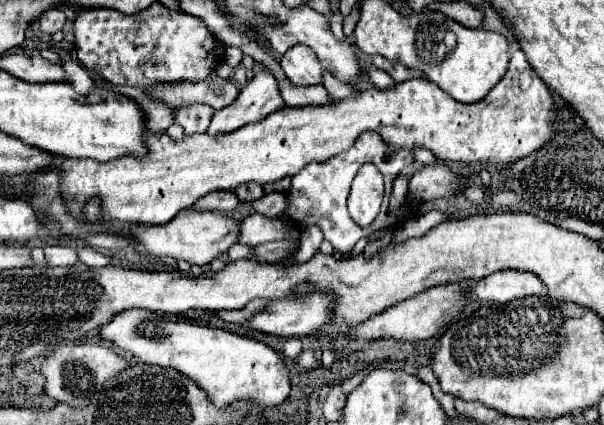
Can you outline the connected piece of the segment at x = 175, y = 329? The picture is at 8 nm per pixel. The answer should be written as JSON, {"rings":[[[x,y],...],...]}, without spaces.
{"rings":[[[127,308],[127,310],[121,310],[119,314],[115,314],[115,318],[107,326],[101,326],[99,336],[103,340],[109,340],[111,344],[123,348],[139,362],[159,364],[159,366],[175,368],[175,370],[183,372],[185,376],[195,380],[211,396],[211,400],[219,406],[233,404],[237,400],[249,400],[249,402],[253,402],[253,408],[269,408],[269,406],[277,406],[277,404],[285,402],[291,392],[289,372],[283,366],[283,362],[275,350],[271,350],[263,342],[239,336],[239,334],[231,334],[227,330],[217,330],[217,328],[199,326],[199,324],[191,324],[191,322],[167,322],[167,320],[161,320],[161,316],[157,312],[151,312],[147,308]]]}

